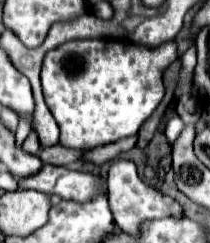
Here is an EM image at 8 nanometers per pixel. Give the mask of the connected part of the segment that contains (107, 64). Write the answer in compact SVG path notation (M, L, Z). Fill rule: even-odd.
M110 38L72 40L46 54L40 74L42 91L50 112L60 126L62 146L84 150L126 136L136 136L140 126L156 110L156 106L164 98L162 70L178 58L176 42L170 42L156 50L146 50L142 46L130 44L132 42L128 40Z

